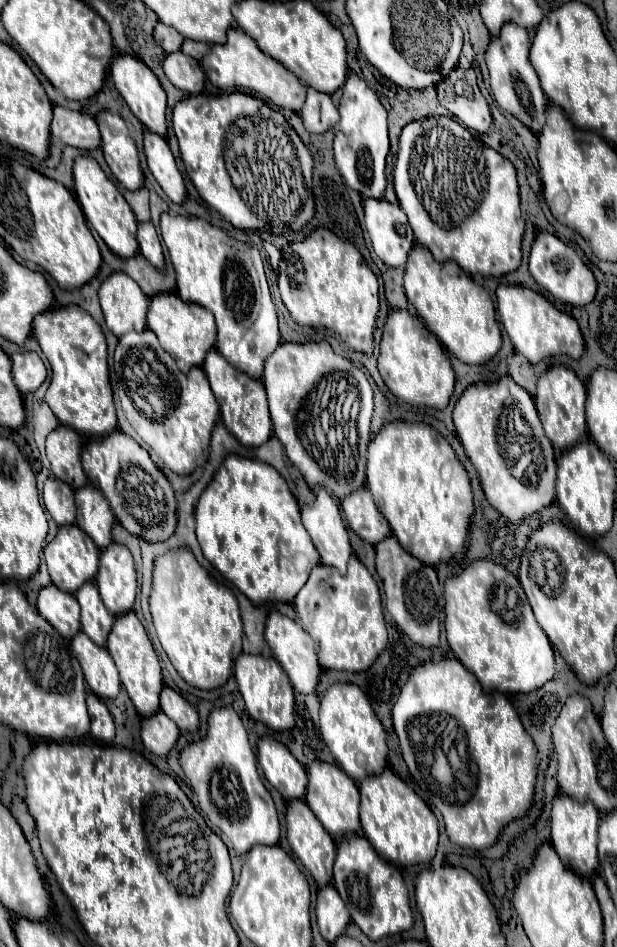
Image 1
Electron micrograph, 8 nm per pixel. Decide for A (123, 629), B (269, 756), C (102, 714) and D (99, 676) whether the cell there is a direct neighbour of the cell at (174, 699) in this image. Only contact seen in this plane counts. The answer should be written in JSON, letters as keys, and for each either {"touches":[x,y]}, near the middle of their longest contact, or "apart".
{"A":{"touches":[159,695]},"B":"apart","C":"apart","D":"apart"}

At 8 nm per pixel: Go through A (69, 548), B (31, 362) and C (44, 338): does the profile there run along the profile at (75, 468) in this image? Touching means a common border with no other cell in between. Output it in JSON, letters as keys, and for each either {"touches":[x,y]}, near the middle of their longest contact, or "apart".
{"A":"apart","B":"apart","C":{"touches":[73,428]}}

